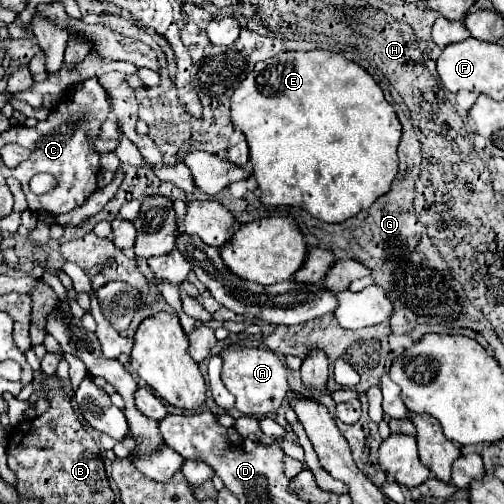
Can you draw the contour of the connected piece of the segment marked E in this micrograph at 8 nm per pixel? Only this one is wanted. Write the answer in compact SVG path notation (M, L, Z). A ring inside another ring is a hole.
M291 51L291 53L281 53L273 59L259 61L255 69L245 77L245 81L235 89L231 97L231 125L239 129L249 145L249 161L253 165L253 177L257 181L257 187L261 191L261 203L263 205L291 205L291 207L301 207L309 211L315 219L325 221L325 223L343 223L345 219L357 215L363 209L369 209L377 197L387 193L391 189L391 181L395 179L397 173L397 145L401 139L401 123L393 111L393 107L385 101L381 87L375 83L375 79L357 63L347 61L343 55L333 53L333 51Z

